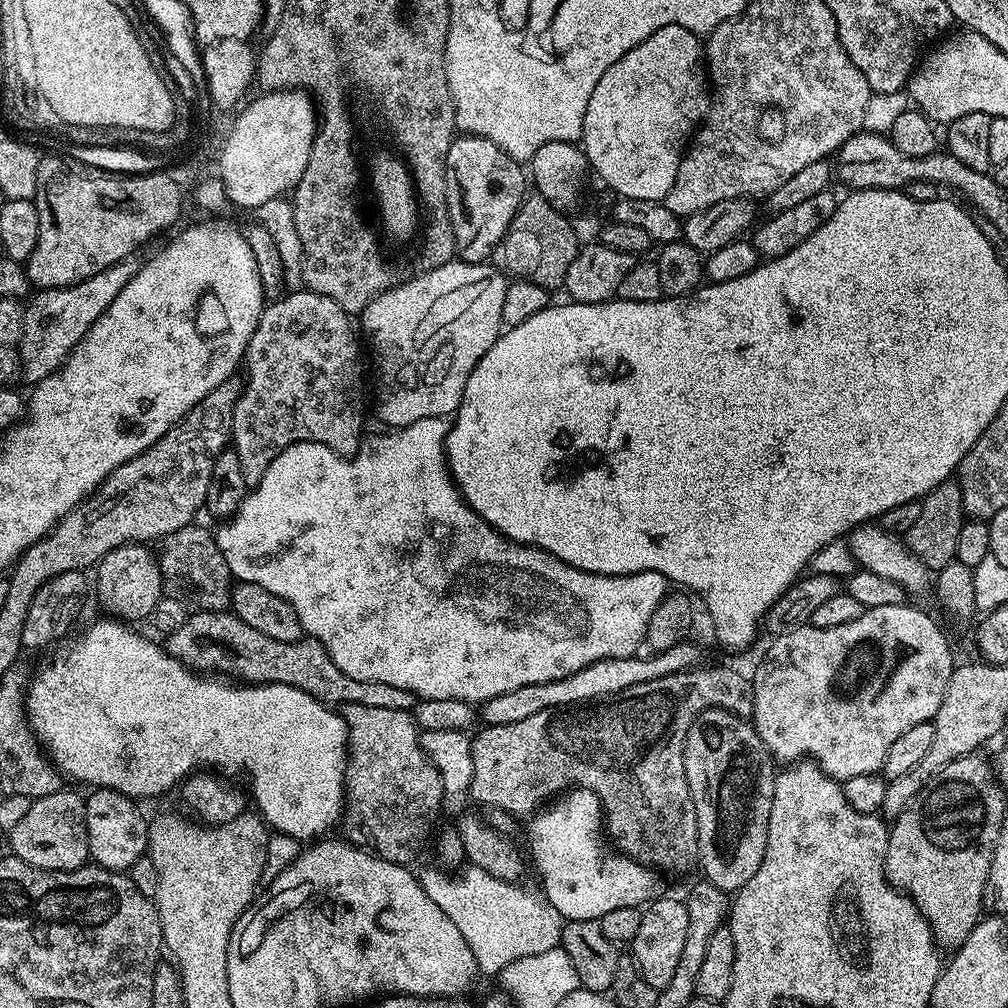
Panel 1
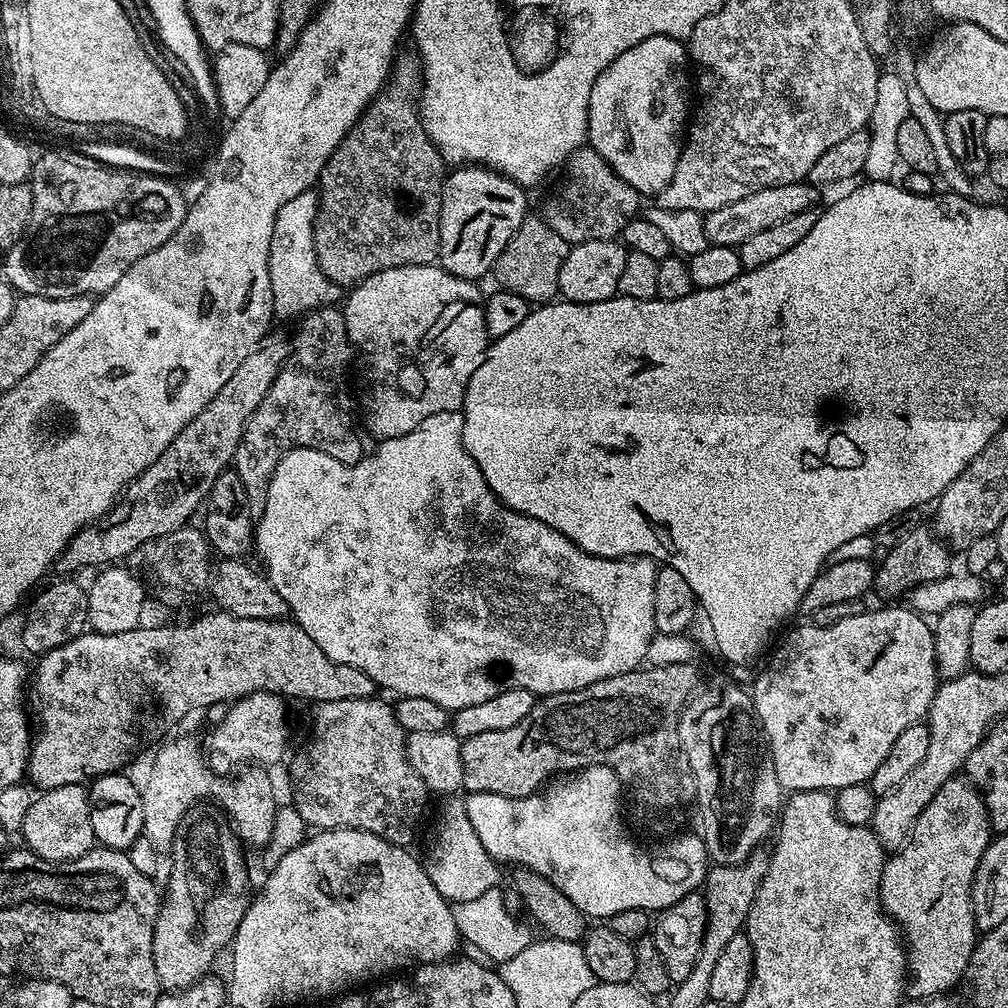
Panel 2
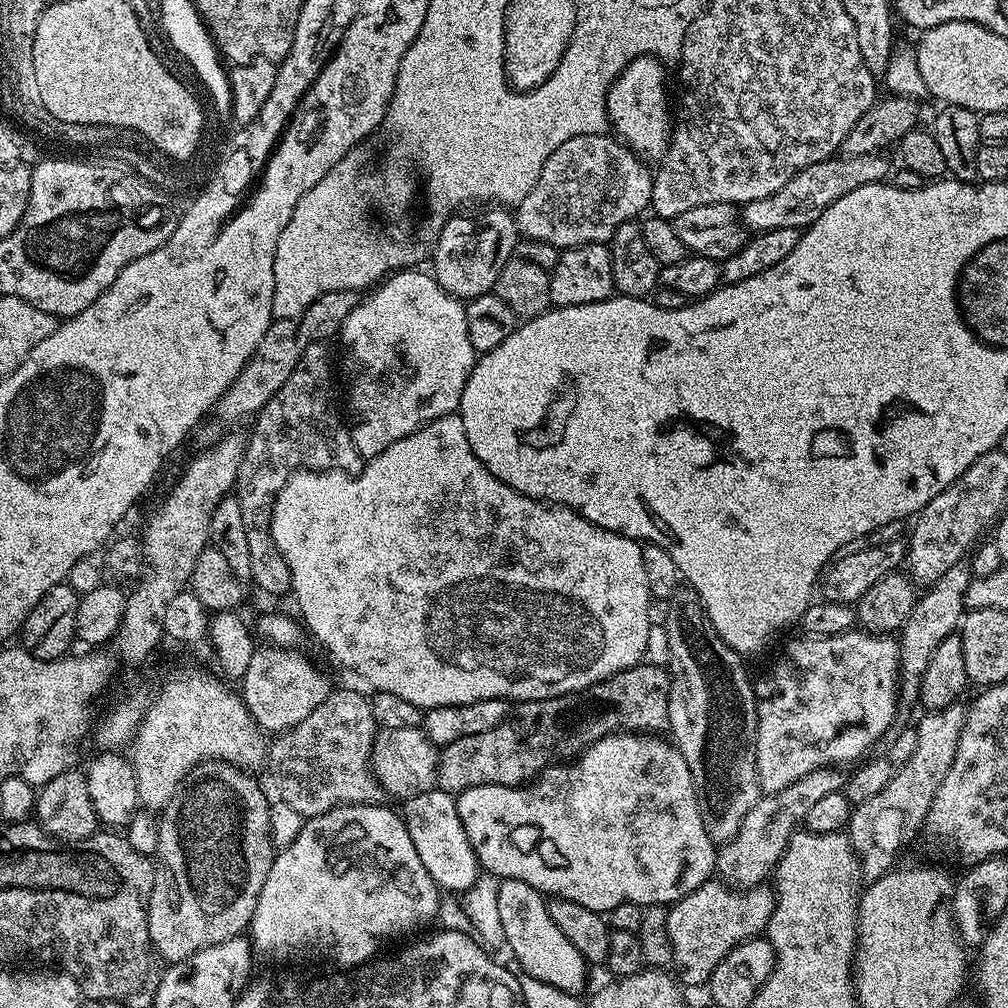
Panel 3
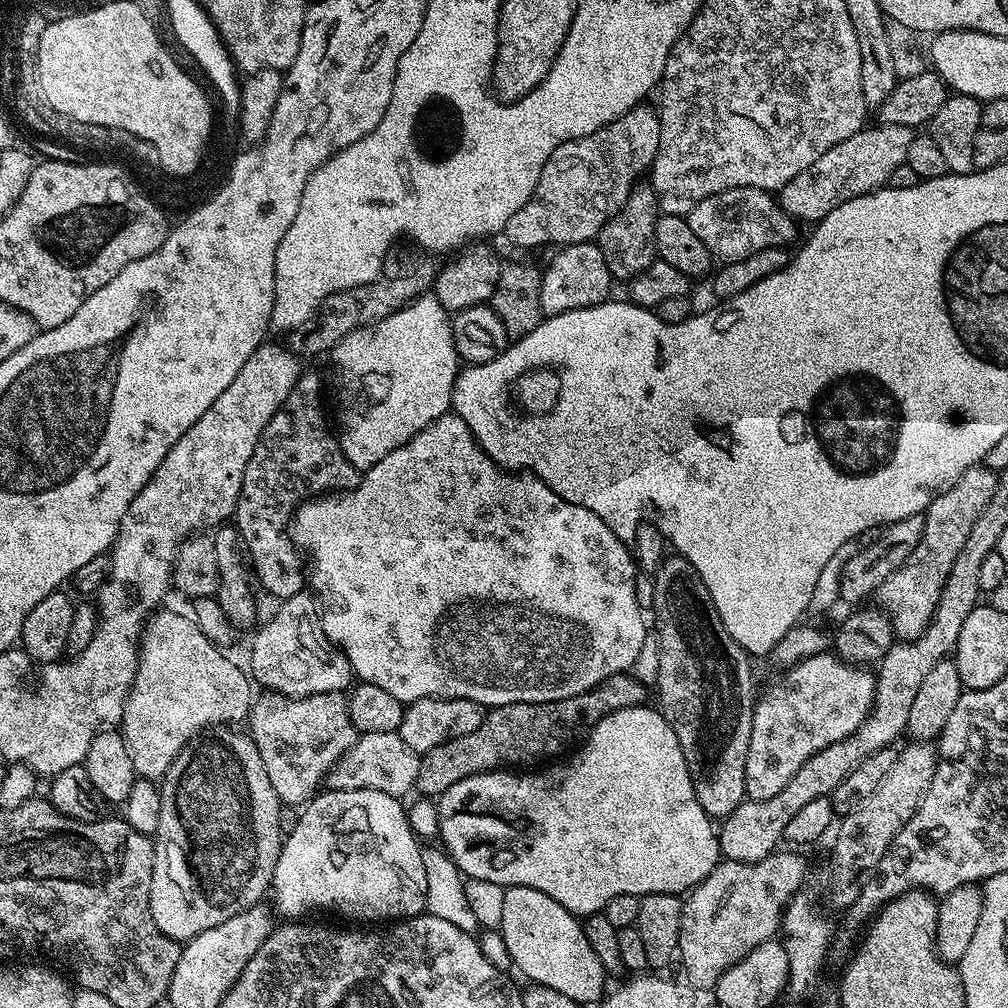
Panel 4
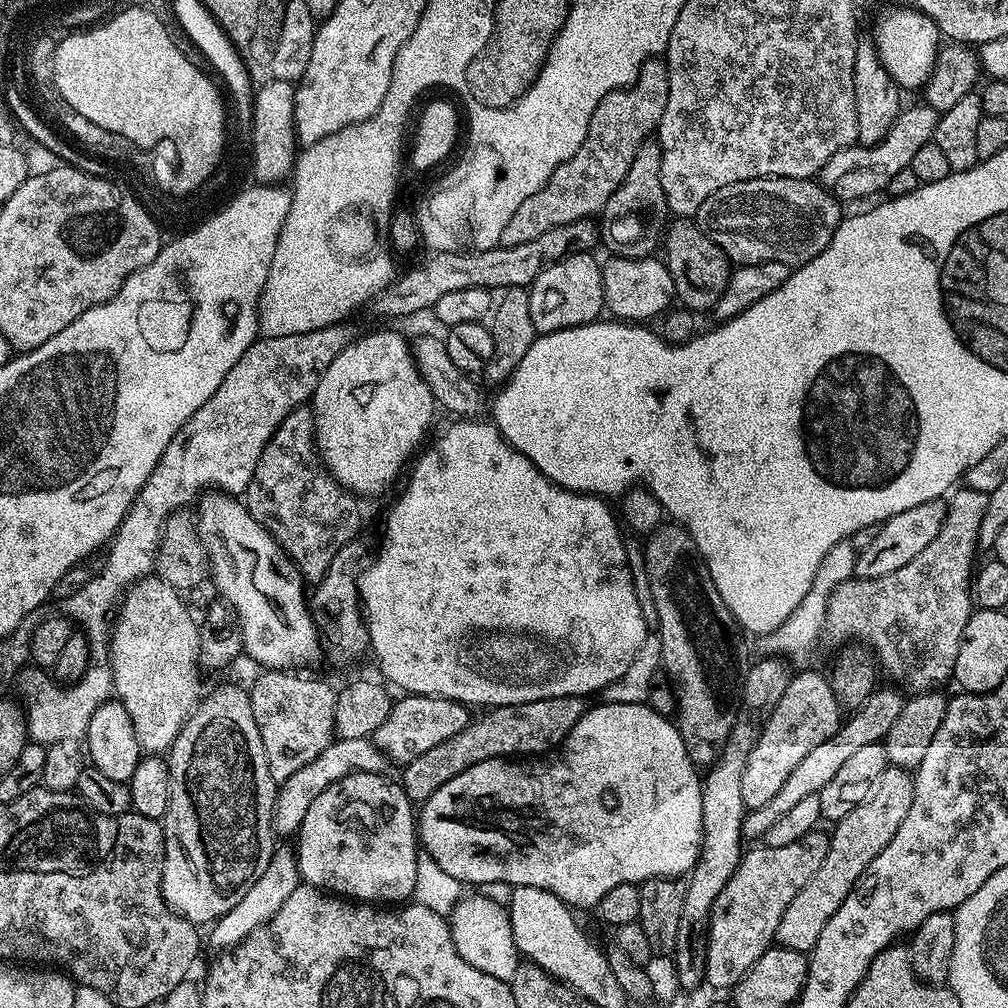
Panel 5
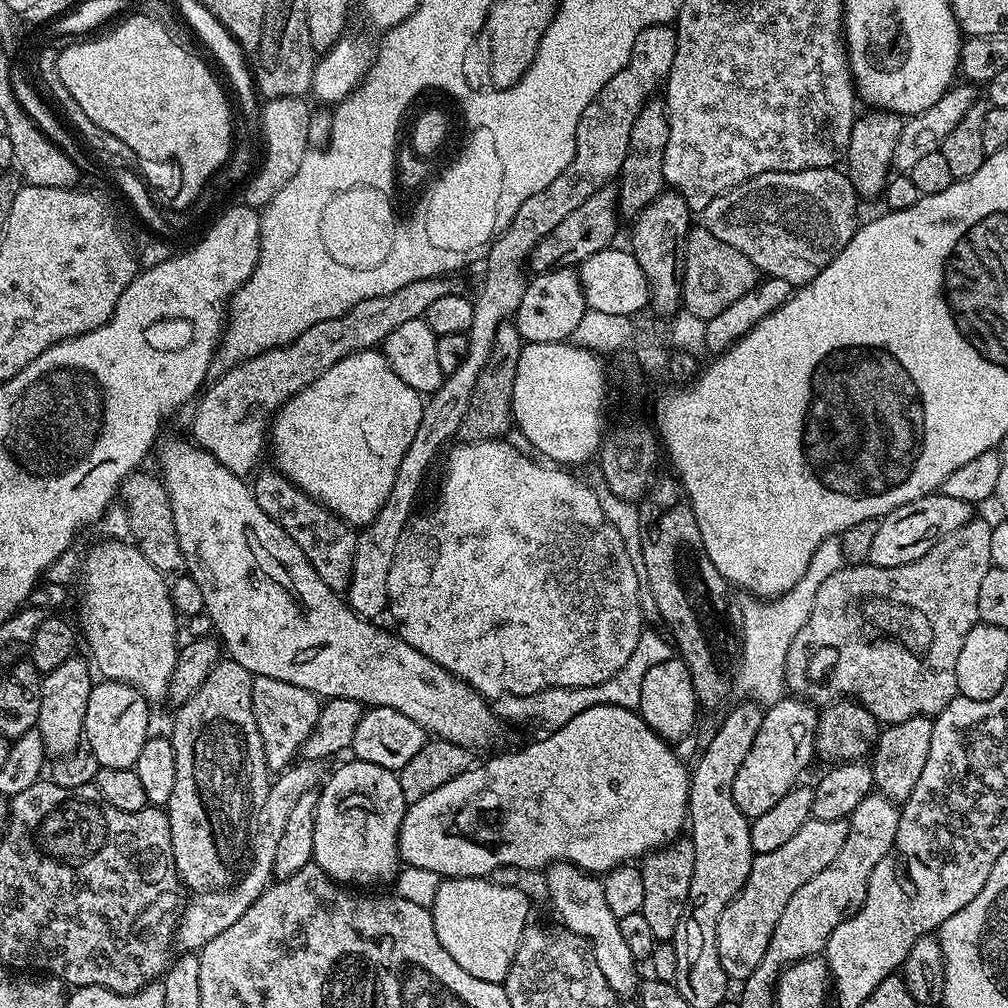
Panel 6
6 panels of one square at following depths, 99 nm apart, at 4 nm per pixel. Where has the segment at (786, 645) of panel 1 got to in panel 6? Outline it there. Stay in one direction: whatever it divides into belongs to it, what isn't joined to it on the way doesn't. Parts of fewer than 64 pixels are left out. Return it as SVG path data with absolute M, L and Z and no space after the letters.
M799 698L779 700L765 711L754 746L750 746L750 754L746 754L738 774L734 774L734 806L738 806L744 816L766 814L782 794L796 787L801 779L800 771L816 756L817 715L813 705Z

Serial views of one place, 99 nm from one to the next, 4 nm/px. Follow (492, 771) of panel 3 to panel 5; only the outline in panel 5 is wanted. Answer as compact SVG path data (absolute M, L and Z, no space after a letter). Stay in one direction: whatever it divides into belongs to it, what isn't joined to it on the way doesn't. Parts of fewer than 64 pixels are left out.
M563 696L562 698L542 698L538 702L522 702L501 708L489 707L485 716L473 719L454 738L438 742L438 746L418 754L408 764L403 765L402 787L409 800L423 802L431 798L434 790L446 786L450 778L462 774L470 766L487 760L501 758L540 758L551 753L564 743L568 732L576 725L578 718L586 710L583 696Z

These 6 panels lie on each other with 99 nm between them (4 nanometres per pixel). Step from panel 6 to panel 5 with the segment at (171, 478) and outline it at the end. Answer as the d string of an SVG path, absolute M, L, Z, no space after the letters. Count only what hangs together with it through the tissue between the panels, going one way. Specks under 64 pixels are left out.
M208 490L195 505L196 533L208 555L210 584L217 588L219 599L232 609L240 626L244 643L243 655L249 656L264 670L300 670L303 664L316 660L322 652L322 637L312 620L309 601L306 599L305 581L291 558L280 548L279 542L257 522L245 506L243 499L219 490Z

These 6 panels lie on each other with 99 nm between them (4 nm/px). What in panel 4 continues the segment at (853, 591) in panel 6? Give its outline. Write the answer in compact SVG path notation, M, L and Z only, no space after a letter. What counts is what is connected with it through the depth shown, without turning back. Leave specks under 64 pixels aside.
M977 466L963 472L958 482L950 486L950 490L938 494L938 498L930 502L928 511L923 513L924 533L918 546L914 546L914 554L910 554L910 558L906 558L906 562L902 562L902 566L898 566L898 570L890 574L890 578L886 578L886 582L882 582L882 586L875 592L875 603L888 615L888 619L892 621L892 631L901 641L917 640L934 618L934 610L938 606L938 598L942 594L946 578L950 574L950 566L954 566L954 558L958 558L966 537L974 527L974 521L978 519L978 514L982 514L984 507L990 503L990 497L996 489L996 477L997 473L992 469Z

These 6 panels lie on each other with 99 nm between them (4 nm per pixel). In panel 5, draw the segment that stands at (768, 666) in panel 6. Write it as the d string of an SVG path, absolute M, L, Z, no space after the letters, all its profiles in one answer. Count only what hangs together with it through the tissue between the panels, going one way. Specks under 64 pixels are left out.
M846 539L838 542L838 546L834 546L834 550L830 550L830 554L826 554L826 558L822 558L822 562L818 566L818 574L814 574L814 582L810 582L810 590L806 590L806 598L802 598L802 602L796 607L794 614L790 614L790 618L786 618L786 622L782 622L782 626L778 626L778 630L767 633L763 637L769 653L779 654L784 658L793 658L792 656L800 656L803 652L811 650L812 643L815 642L820 632L822 634L825 631L824 623L830 594L834 594L834 590L838 590L838 586L842 586L842 582L856 576L857 555L858 550L852 544L851 539Z

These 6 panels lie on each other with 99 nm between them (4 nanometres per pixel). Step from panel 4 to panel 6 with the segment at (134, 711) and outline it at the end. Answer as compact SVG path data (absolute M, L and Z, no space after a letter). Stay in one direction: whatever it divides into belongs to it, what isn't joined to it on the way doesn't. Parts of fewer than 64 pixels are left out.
M120 540L94 545L84 560L78 628L83 643L85 640L92 651L91 663L103 679L129 684L149 702L167 697L178 651L178 613L172 603L169 581L164 580L165 573L150 566L135 546L127 548Z

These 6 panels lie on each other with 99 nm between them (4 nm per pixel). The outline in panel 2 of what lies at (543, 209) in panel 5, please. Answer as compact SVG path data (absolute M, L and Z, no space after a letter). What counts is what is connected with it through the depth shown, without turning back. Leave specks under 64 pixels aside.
M590 146L576 149L567 157L564 181L560 189L544 204L542 218L570 246L595 240L611 240L623 233L631 220L637 219L642 203L640 193L634 190Z

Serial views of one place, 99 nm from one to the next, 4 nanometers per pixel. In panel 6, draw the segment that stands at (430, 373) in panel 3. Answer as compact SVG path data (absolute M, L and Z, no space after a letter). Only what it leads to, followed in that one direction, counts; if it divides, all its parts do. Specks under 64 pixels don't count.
M383 351L355 352L330 366L330 370L280 407L270 425L275 467L307 496L314 497L346 523L366 525L376 517L378 510L382 510L390 494L390 486L394 486L394 474L398 474L406 446L410 446L414 434L418 434L423 409L421 393L406 386L406 382L394 374Z

